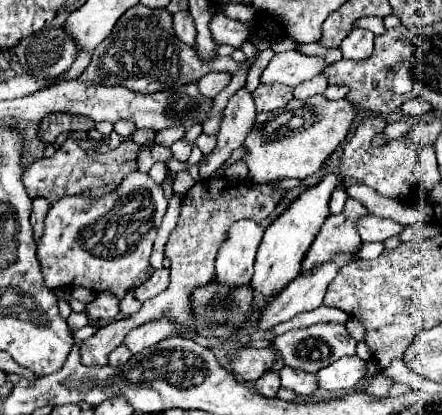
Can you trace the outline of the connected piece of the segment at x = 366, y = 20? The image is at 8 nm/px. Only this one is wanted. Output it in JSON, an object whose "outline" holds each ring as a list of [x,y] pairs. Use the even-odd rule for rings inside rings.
{"outline":[[[364,17],[355,22],[355,26],[369,26],[369,30],[376,36],[385,33],[383,19],[379,17]]]}

